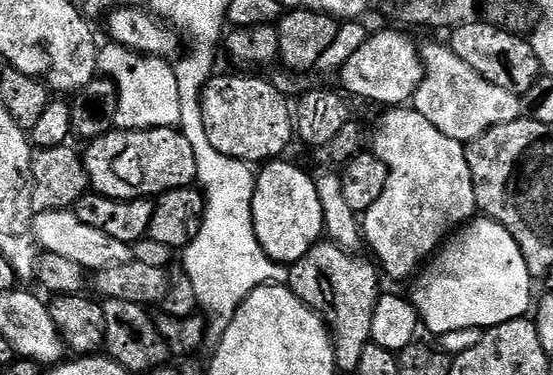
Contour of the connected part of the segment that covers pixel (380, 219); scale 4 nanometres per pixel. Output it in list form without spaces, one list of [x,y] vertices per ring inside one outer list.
[[[391,107],[386,110],[387,113],[379,121],[379,126],[375,129],[375,134],[370,134],[369,149],[374,153],[377,159],[381,159],[381,163],[385,163],[387,168],[387,182],[385,183],[385,191],[381,191],[381,199],[377,199],[377,203],[373,203],[373,207],[369,207],[367,213],[362,214],[361,224],[363,226],[363,239],[366,248],[375,252],[374,260],[377,262],[378,268],[384,274],[387,273],[395,281],[403,281],[414,278],[417,270],[442,246],[443,242],[455,232],[456,229],[467,224],[476,216],[477,206],[475,204],[475,188],[473,187],[473,179],[469,171],[469,163],[467,162],[467,151],[464,142],[457,139],[449,139],[449,135],[441,135],[441,131],[437,131],[437,127],[433,127],[433,123],[429,123],[429,119],[425,119],[425,115],[418,113],[414,107]]]

